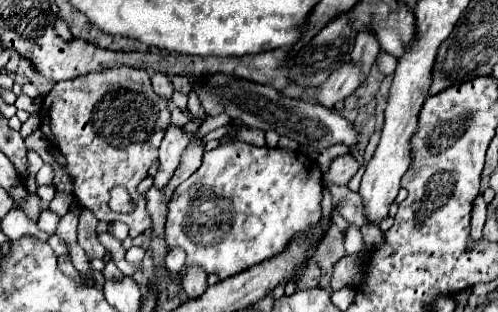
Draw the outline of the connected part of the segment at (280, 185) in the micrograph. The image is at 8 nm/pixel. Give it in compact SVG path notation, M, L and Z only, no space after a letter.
M231 141L207 151L201 167L175 189L167 203L165 239L173 239L167 241L169 247L185 249L185 267L197 265L203 267L207 275L215 273L219 279L227 279L277 255L297 233L317 223L321 219L321 191L321 171L317 163L301 151Z

